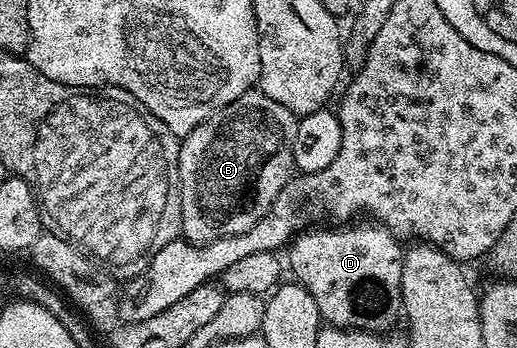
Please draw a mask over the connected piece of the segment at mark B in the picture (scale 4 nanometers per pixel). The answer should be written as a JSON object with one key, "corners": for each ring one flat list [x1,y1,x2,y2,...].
{"corners":[[255,88,208,116,195,126,191,134,185,135,178,148,178,187,182,197,181,237,191,244,215,242,248,232,260,221,295,173,292,140,297,127,298,118,291,110,276,104,276,100]]}

